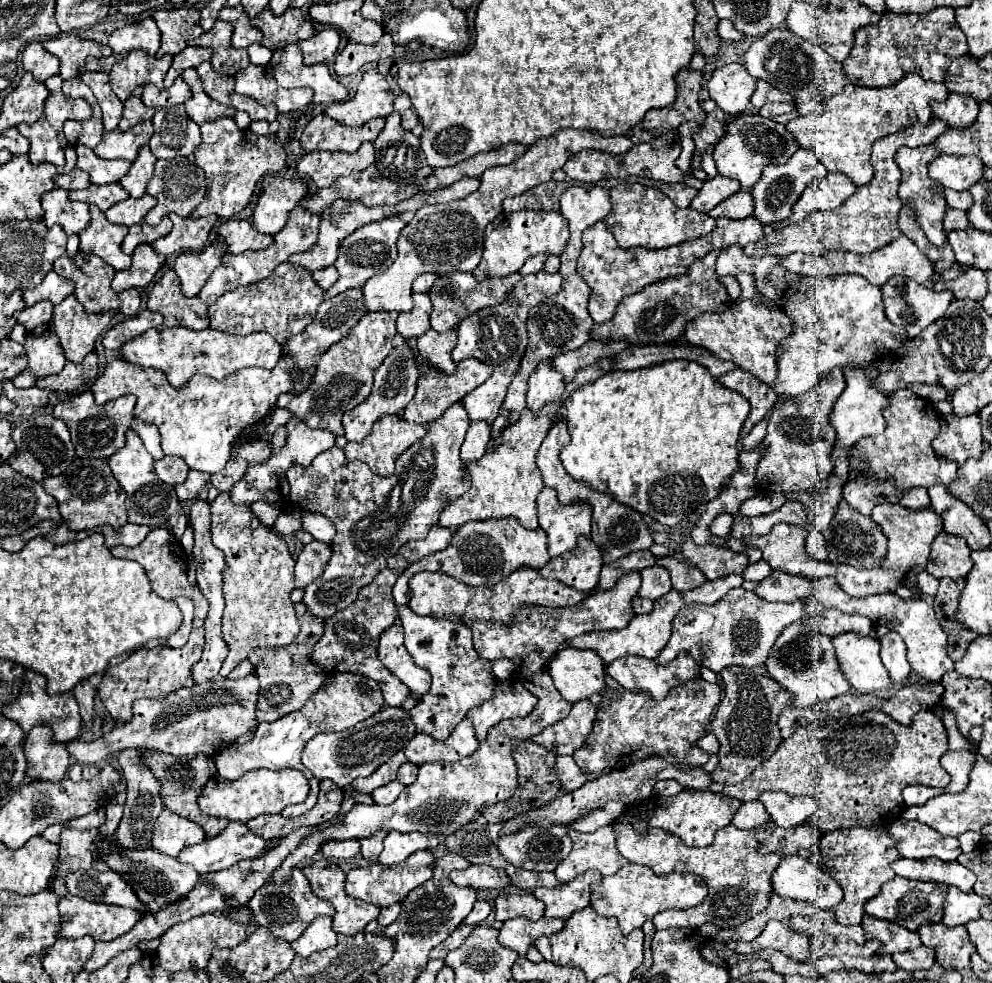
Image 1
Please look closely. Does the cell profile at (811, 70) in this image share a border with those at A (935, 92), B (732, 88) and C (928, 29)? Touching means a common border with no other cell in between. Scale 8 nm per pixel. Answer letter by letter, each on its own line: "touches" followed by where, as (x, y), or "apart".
A: touches (833, 94)
B: touches (749, 73)
C: touches (844, 73)

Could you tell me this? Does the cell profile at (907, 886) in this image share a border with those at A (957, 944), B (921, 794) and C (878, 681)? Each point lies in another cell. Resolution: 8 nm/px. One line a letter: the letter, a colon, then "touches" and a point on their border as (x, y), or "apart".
A: touches (927, 922)
B: apart
C: apart

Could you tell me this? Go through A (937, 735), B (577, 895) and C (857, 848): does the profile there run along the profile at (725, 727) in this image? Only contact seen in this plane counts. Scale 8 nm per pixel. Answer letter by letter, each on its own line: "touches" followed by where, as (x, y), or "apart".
A: touches (756, 767)
B: apart
C: apart

